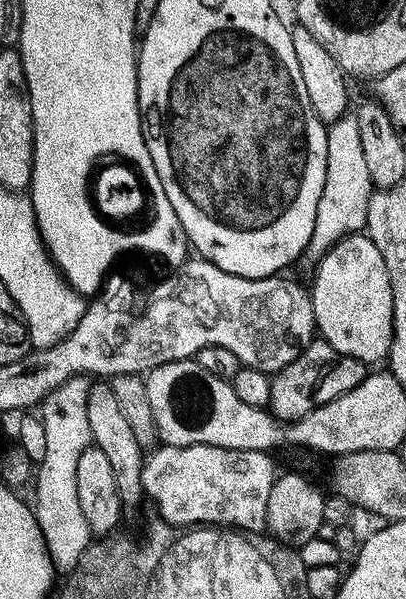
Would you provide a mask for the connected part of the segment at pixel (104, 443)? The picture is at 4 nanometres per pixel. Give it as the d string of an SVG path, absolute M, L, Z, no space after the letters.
M99 379L92 384L89 391L89 427L91 428L91 439L94 445L109 459L113 467L113 475L117 479L119 494L123 500L124 510L131 511L145 501L143 489L143 463L145 451L137 443L133 435L133 427L125 419L121 407L117 404L117 395L113 395L110 384L106 380Z

